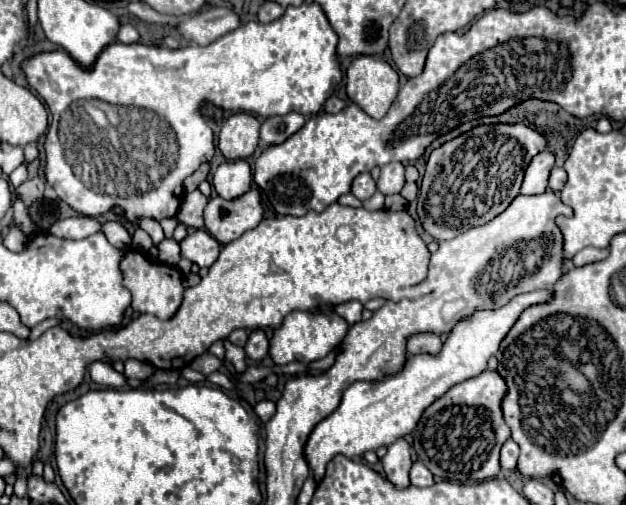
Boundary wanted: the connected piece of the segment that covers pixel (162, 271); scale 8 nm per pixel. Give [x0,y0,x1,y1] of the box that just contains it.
[119,250,183,320]

